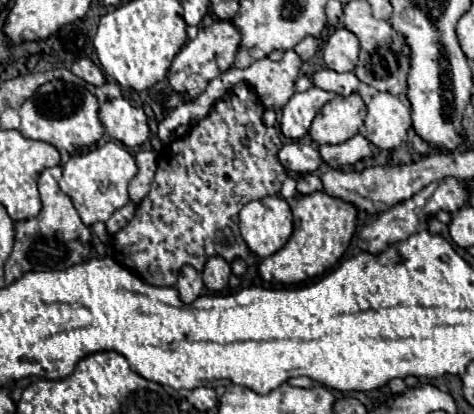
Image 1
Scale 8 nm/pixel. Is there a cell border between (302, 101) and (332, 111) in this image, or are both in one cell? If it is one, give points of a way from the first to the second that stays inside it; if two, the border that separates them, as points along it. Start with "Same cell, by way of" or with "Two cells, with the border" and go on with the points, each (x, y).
Two cells, with the border (308, 133), (319, 110), (327, 102), (334, 100), (336, 95)

